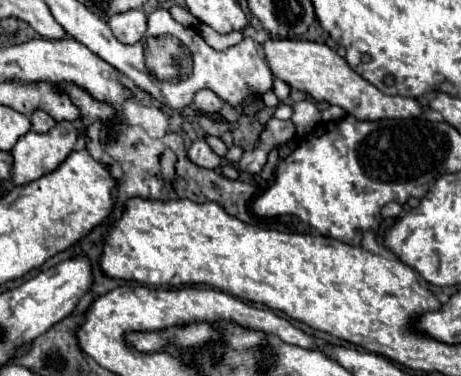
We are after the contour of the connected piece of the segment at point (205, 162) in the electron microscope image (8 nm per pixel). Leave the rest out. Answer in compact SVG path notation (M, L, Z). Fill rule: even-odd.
M196 140L196 142L188 148L188 158L190 158L190 162L194 162L196 166L200 166L200 168L210 168L210 170L218 168L220 162L222 162L222 160L208 148L208 144L206 144L204 140Z

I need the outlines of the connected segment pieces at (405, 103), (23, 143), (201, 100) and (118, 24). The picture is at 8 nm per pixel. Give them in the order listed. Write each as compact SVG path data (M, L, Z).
M268 40L264 44L264 54L272 74L284 80L288 86L308 92L316 102L338 104L348 114L358 116L358 120L382 120L382 118L418 118L422 116L422 104L414 98L388 96L380 92L374 84L356 74L346 58L338 56L326 44L308 40Z
M58 122L48 134L36 134L36 132L28 132L24 136L18 138L18 142L14 144L14 148L10 150L12 156L12 170L10 170L10 180L14 186L26 186L28 182L34 182L38 178L42 178L44 174L50 174L52 170L56 170L62 160L72 152L76 140L78 140L80 132L78 126L74 122Z
M200 90L194 98L194 106L200 112L218 112L222 108L222 100L212 90Z
M128 10L108 20L112 34L124 44L136 44L146 32L146 14L142 10Z

